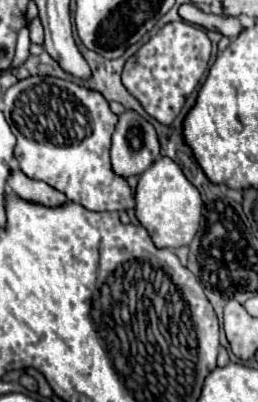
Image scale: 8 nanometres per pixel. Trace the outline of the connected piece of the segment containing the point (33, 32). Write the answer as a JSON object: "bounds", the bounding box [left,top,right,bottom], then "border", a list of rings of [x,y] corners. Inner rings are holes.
{"bounds":[30,17,44,44],"border":[[[39,17],[32,20],[30,25],[30,40],[32,43],[44,44],[44,26]]]}

